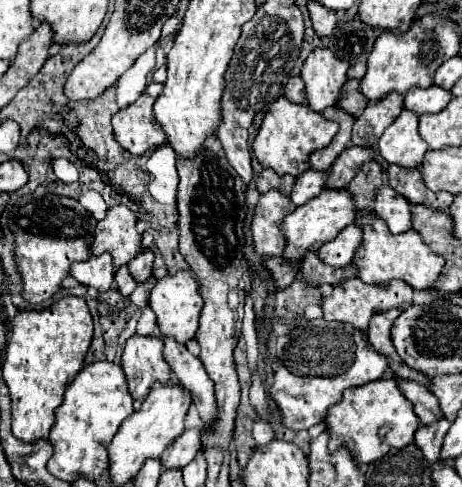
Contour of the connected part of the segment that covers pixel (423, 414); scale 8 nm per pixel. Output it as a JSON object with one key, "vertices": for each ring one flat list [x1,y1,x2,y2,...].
{"vertices":[[386,372,384,378,396,380,396,384,400,386,400,392,414,404,416,416,420,418,422,424,430,424,430,422,436,422,438,418,442,418,442,410,438,406,438,400,434,398,434,394,426,386,422,386,414,380,408,380,408,378,400,378,394,372]]}

